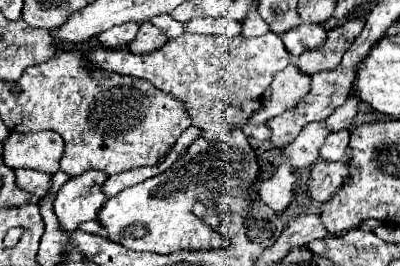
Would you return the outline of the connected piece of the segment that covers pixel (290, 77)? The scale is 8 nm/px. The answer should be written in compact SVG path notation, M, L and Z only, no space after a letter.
M290 65L284 71L274 75L274 81L270 87L272 87L270 101L266 101L262 109L254 117L250 117L252 119L250 125L268 123L270 117L284 113L286 109L294 109L294 105L298 105L298 101L302 101L302 97L310 93L310 77L300 73L296 65Z

